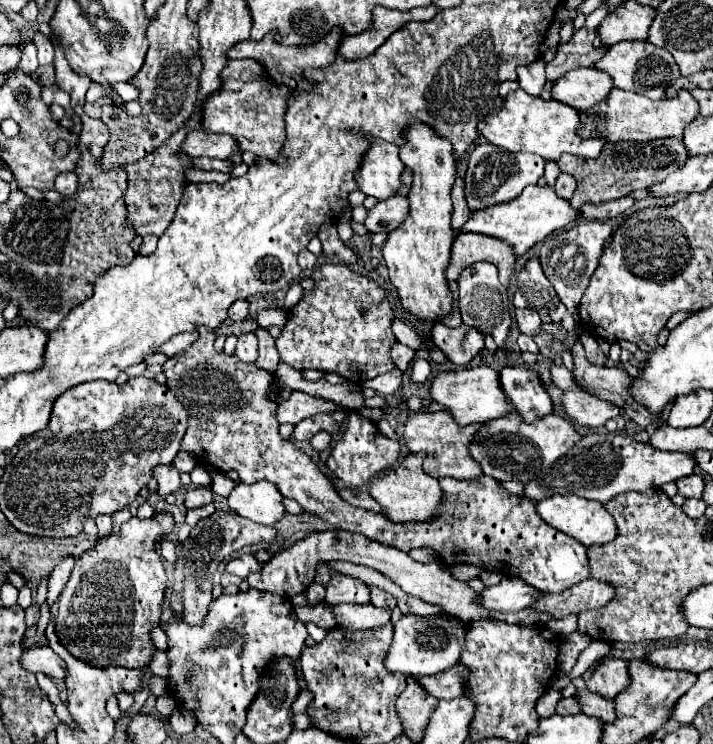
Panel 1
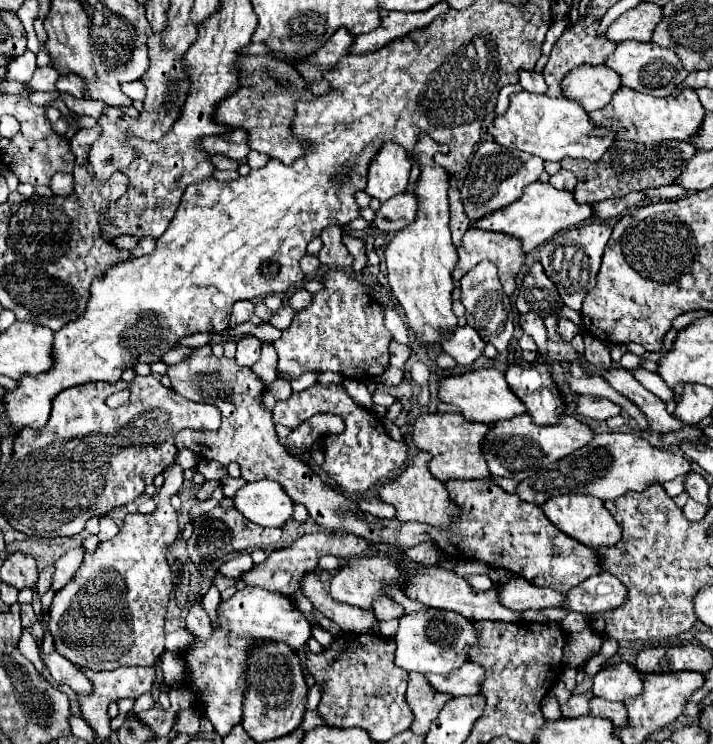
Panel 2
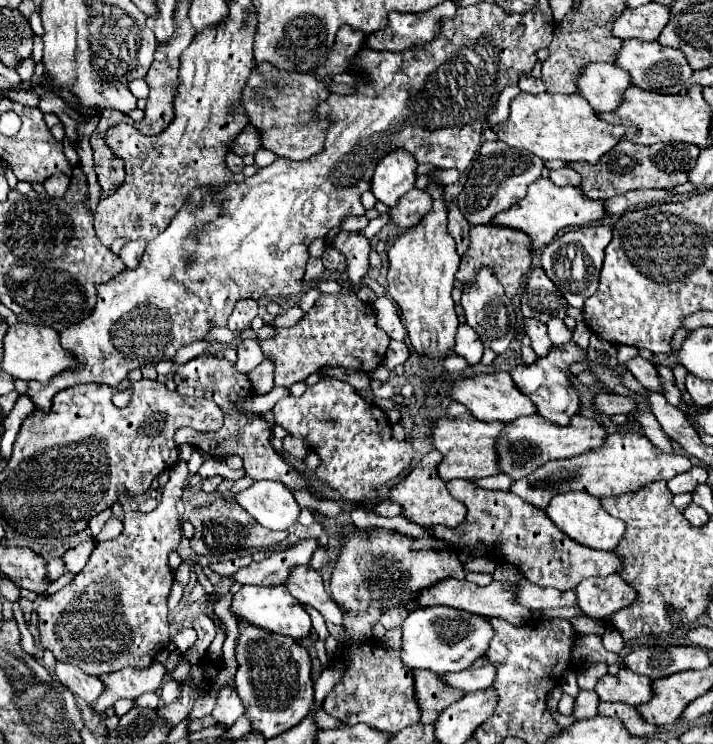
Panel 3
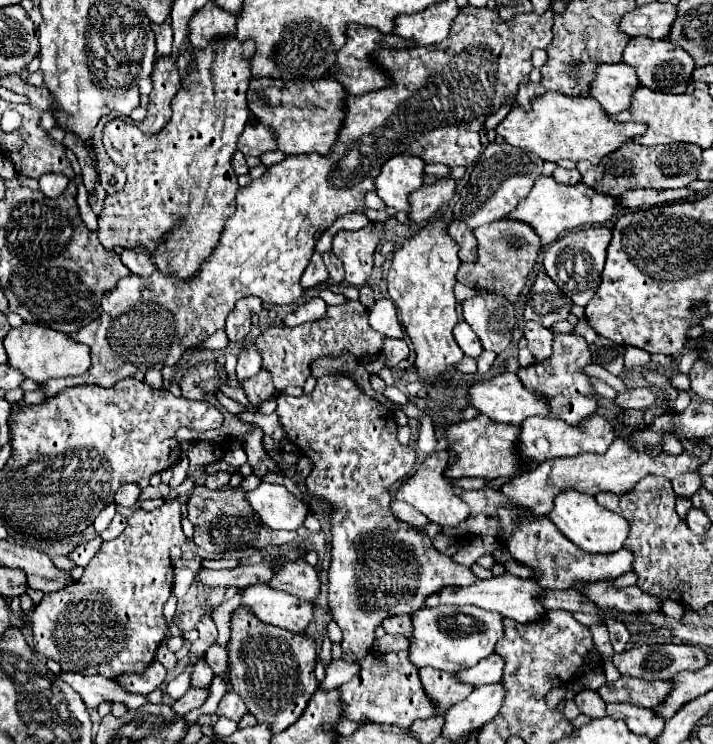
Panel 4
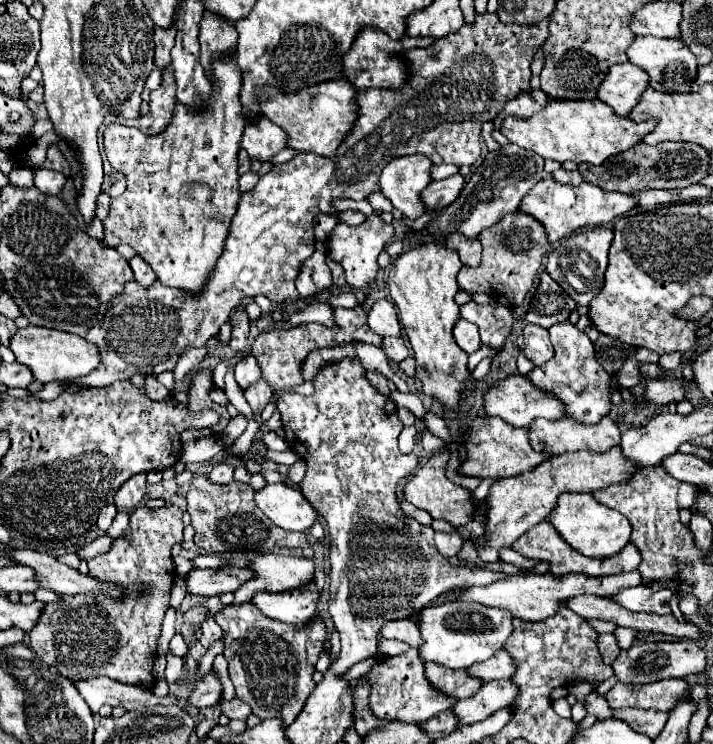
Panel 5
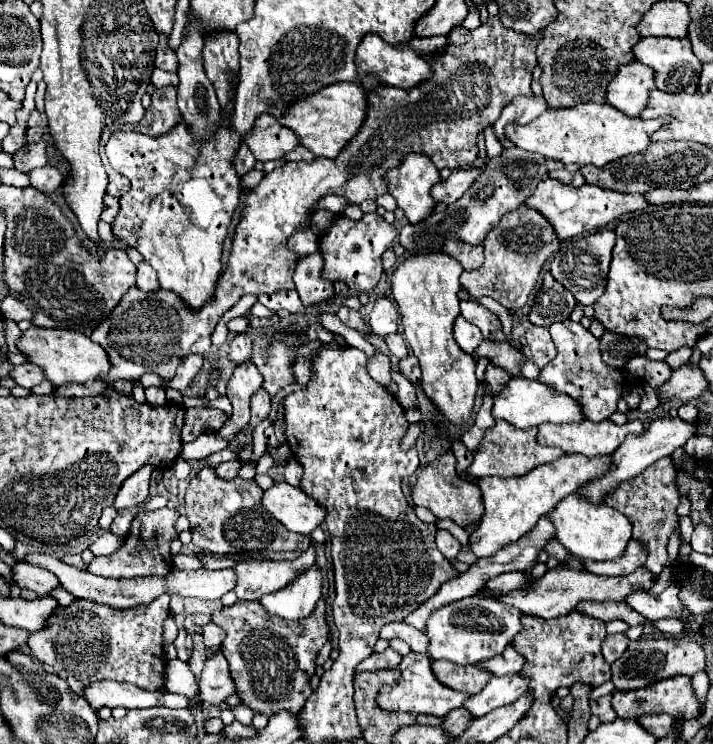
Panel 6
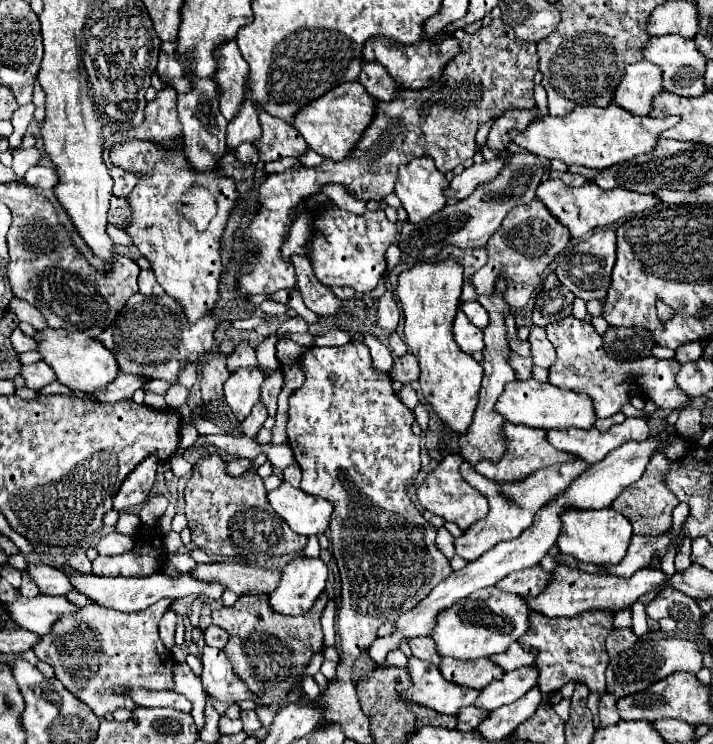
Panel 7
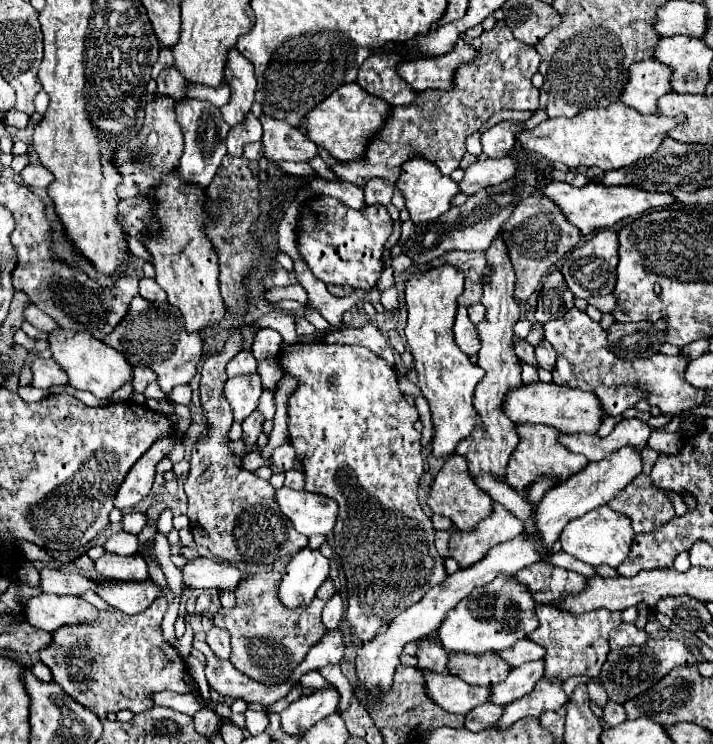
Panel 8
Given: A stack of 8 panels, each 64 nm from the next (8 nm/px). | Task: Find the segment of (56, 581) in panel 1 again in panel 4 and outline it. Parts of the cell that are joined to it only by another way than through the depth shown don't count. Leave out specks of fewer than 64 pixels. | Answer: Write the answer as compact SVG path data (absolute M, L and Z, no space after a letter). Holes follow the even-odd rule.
M96 536L94 540L86 542L86 544L80 544L72 554L70 558L76 562L76 566L86 566L90 562L90 558L100 550L100 544L104 544L104 540L100 536Z

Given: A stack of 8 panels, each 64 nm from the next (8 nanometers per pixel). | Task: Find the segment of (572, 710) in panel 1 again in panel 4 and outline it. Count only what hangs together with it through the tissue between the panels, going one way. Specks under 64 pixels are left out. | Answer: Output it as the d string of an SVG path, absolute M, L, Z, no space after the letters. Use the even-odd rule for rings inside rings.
M586 690L578 696L574 696L574 702L582 710L582 714L588 714L592 718L602 718L606 716L606 702L600 700L600 694L594 690Z

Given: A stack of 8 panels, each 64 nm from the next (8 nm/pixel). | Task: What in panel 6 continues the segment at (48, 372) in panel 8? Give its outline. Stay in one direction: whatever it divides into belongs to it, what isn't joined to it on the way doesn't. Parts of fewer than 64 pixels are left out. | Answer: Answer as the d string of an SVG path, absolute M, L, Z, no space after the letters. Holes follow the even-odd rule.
M22 364L22 366L16 366L10 374L10 378L14 378L20 386L24 388L34 388L36 384L40 384L42 380L46 380L44 376L44 370L42 368L36 368L36 364Z

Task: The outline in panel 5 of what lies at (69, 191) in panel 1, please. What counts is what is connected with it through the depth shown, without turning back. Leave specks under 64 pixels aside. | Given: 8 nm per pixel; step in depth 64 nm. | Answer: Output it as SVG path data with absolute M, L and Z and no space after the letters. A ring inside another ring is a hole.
M36 168L34 170L34 186L48 196L54 196L62 190L66 182L66 176L62 172L52 172L48 168Z

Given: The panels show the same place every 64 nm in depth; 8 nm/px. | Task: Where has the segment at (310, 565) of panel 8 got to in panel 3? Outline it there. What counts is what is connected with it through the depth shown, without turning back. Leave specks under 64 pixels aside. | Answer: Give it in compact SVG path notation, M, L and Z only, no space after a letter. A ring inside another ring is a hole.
M242 586L234 594L232 612L236 614L236 618L244 618L254 626L260 626L284 636L292 636L294 640L304 640L312 628L310 614L306 612L304 604L292 598L284 586Z

